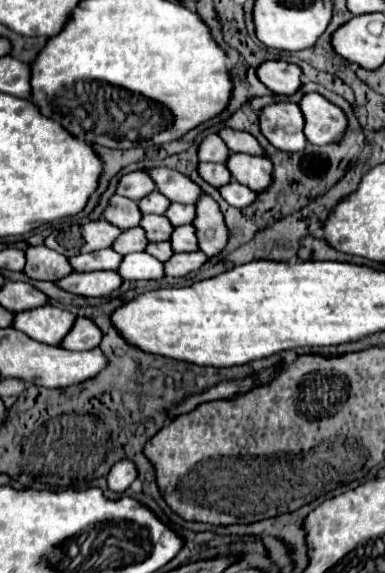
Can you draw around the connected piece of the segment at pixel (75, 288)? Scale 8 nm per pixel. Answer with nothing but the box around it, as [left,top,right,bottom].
[58,271,122,297]

